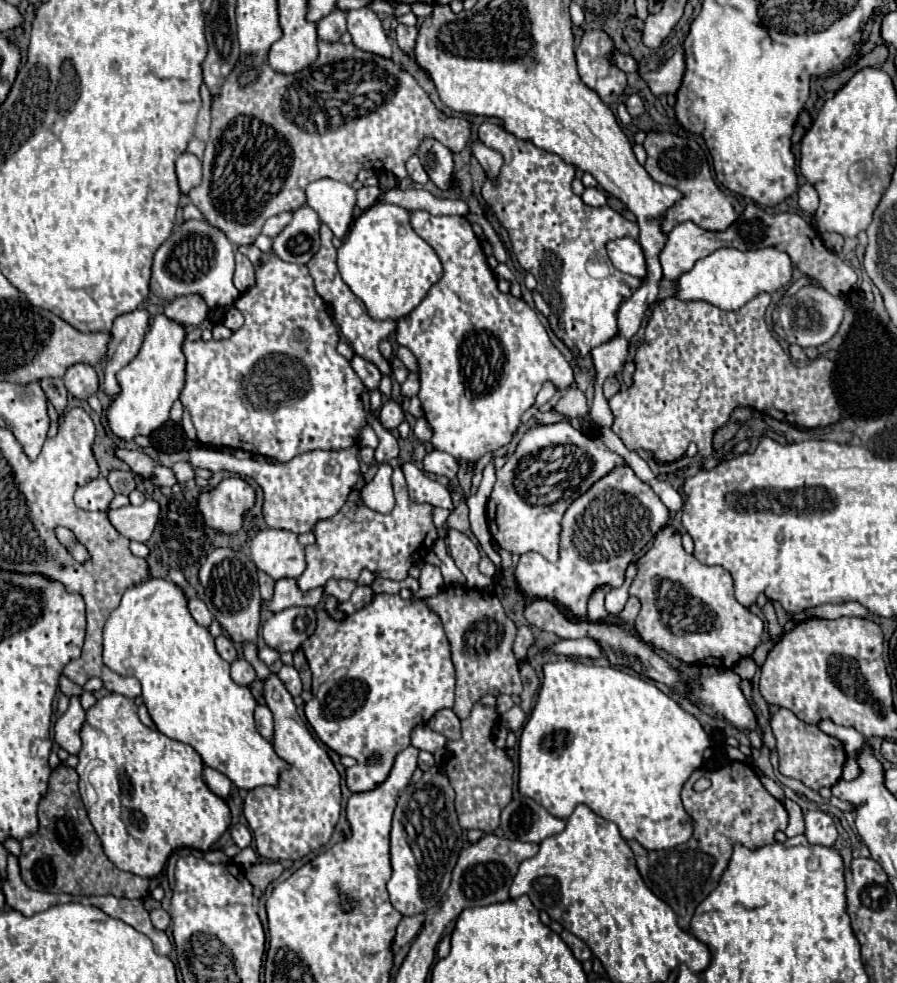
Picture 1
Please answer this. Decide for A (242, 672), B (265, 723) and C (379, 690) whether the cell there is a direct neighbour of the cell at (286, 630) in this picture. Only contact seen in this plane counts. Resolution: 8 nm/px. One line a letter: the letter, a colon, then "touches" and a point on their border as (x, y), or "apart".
A: apart
B: apart
C: touches (313, 630)

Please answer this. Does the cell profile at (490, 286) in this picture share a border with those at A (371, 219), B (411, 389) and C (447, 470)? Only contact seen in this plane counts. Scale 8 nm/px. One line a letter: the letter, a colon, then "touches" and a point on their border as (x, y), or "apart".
A: touches (439, 259)
B: touches (419, 382)
C: touches (448, 453)

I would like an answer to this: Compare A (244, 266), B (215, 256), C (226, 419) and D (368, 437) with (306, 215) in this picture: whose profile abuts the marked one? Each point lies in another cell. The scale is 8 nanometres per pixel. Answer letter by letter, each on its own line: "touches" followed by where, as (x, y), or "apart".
A: apart
B: apart
C: touches (287, 261)
D: apart

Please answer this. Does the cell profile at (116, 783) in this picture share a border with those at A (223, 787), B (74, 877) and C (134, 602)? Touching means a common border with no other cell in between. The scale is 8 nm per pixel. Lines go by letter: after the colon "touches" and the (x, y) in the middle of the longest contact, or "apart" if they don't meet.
A: touches (209, 787)
B: touches (99, 836)
C: touches (183, 743)

